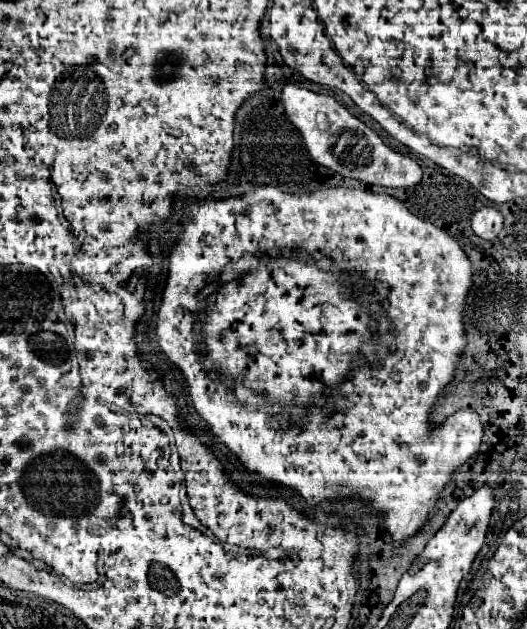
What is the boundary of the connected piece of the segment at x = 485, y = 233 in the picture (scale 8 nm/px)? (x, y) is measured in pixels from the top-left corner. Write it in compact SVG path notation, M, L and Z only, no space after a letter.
M486 206L472 216L472 230L478 238L494 240L498 236L498 232L502 230L502 222L504 222L502 214L496 208Z

